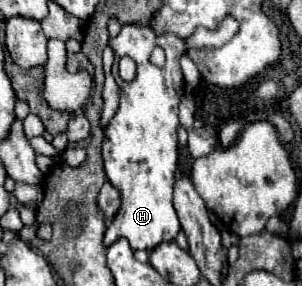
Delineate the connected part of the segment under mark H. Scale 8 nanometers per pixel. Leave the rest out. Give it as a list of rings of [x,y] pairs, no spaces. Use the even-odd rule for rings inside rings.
[[[226,17],[216,29],[198,27],[188,39],[180,39],[174,33],[159,34],[152,27],[140,27],[134,23],[122,25],[122,31],[116,35],[116,51],[112,75],[120,87],[120,105],[116,115],[110,119],[110,125],[104,129],[106,139],[102,145],[104,169],[108,181],[118,187],[122,205],[110,223],[104,245],[114,243],[118,237],[126,237],[130,247],[150,251],[164,241],[174,241],[180,231],[180,221],[172,205],[172,191],[176,183],[178,169],[178,105],[184,91],[184,77],[180,69],[180,57],[190,47],[218,47],[224,45],[238,31],[238,21],[234,17]],[[161,47],[166,51],[166,67],[156,67],[148,61],[152,49]],[[128,55],[136,61],[138,73],[134,81],[124,83],[116,73],[118,59]]]

